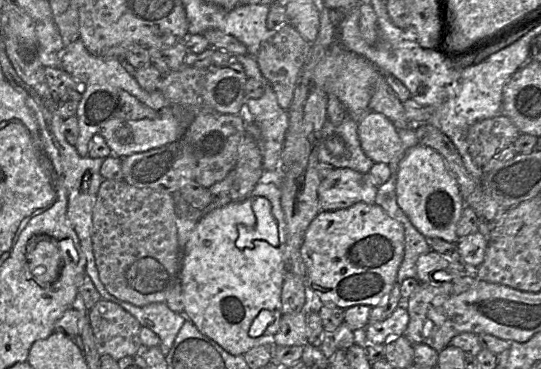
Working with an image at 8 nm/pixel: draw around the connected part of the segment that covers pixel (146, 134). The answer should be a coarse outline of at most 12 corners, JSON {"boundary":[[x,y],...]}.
{"boundary":[[80,39],[61,68],[83,82],[74,146],[120,159],[183,138],[201,108],[142,89]]}

